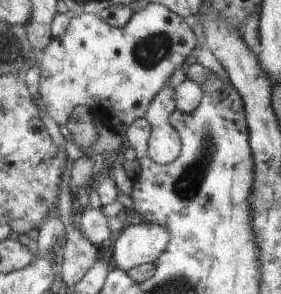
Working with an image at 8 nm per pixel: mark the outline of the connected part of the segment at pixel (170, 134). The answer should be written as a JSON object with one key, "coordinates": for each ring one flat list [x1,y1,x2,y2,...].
{"coordinates":[[168,84,152,100,147,118,152,121,152,136,148,154,157,163,169,165,183,153,179,131,171,124,171,116,179,110,177,90]]}

